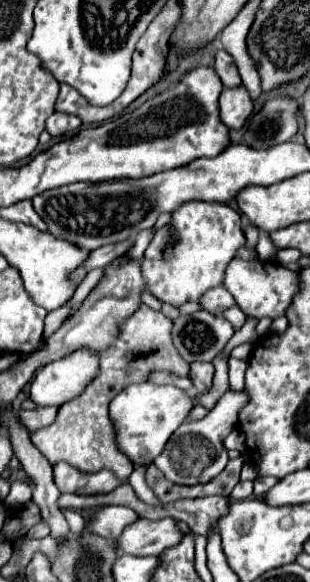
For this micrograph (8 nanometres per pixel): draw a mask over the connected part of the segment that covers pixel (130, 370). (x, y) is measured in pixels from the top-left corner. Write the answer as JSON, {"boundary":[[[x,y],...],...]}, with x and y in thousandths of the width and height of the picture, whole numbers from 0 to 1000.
{"boundary":[[[455,524],[423,545],[384,552],[384,572],[377,572],[377,586],[339,600],[319,603],[319,641],[313,648],[281,658],[281,665],[268,668],[268,675],[229,689],[216,689],[210,696],[190,699],[184,706],[184,720],[171,730],[158,730],[152,737],[132,737],[119,744],[100,747],[106,765],[165,792],[165,799],[177,799],[184,792],[216,792],[229,796],[242,806],[255,809],[281,809],[281,813],[313,813],[326,806],[358,806],[390,826],[410,826],[416,816],[429,813],[429,799],[423,792],[410,792],[410,785],[397,785],[397,778],[384,778],[384,771],[371,771],[371,734],[358,730],[358,716],[352,716],[352,692],[365,689],[365,682],[410,662],[423,658],[461,658],[481,651],[481,644],[494,637],[545,637],[571,648],[603,648],[610,644],[610,624],[590,620],[552,586],[552,552],[519,538],[519,534],[494,534],[474,524]]]}

